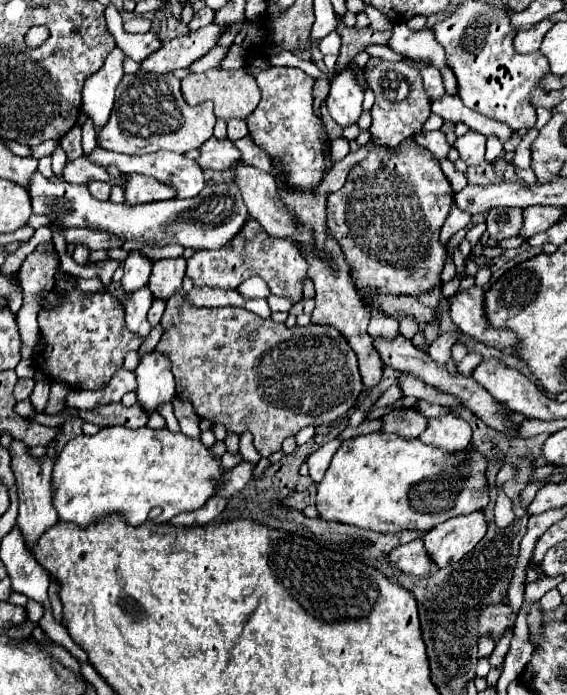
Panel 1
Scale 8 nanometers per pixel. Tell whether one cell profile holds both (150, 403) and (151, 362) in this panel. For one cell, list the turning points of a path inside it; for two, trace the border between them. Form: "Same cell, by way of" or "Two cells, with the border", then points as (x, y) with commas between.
Same cell, by way of (150, 383)

